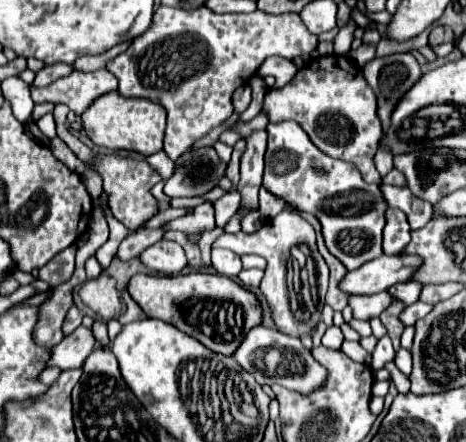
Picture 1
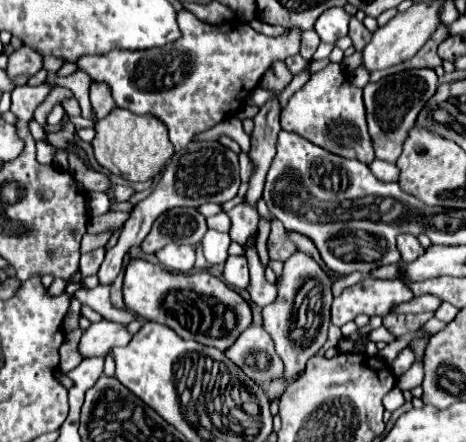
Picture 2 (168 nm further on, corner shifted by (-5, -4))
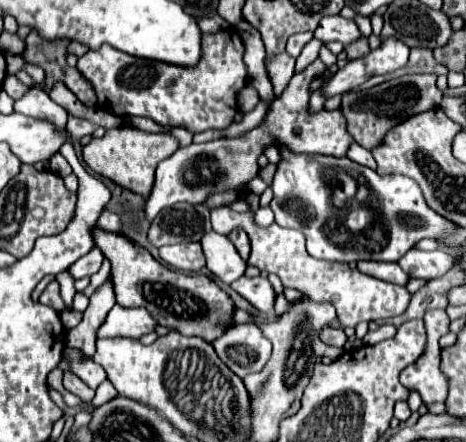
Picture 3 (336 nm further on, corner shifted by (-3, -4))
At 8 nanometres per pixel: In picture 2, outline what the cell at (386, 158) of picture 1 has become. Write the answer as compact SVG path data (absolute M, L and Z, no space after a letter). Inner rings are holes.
M434 69L402 71L386 79L380 79L378 83L368 83L364 87L366 121L376 159L396 163L402 151L402 143L416 123L416 115L422 111L424 103L428 103L428 99L436 93L436 89L438 89L438 75L434 73Z

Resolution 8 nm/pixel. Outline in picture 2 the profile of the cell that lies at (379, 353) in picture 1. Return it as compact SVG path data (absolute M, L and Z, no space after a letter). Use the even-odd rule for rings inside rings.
M406 349L406 351L402 351L394 361L392 361L392 371L394 371L394 375L396 377L400 377L402 373L406 373L412 365L416 363L416 353L412 351L412 349Z

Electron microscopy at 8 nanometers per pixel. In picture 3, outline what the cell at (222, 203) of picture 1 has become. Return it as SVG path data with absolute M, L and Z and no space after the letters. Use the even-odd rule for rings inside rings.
M211 230L204 234L200 243L206 255L206 267L214 277L220 277L230 285L244 273L246 261L240 259L234 243L226 235Z

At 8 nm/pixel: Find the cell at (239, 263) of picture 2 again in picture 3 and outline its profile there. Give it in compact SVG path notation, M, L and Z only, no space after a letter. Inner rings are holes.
M242 275L240 279L236 279L232 283L232 289L236 293L240 293L246 301L250 301L258 311L262 313L268 313L272 311L272 305L274 305L274 289L270 285L270 281L266 277L246 277Z

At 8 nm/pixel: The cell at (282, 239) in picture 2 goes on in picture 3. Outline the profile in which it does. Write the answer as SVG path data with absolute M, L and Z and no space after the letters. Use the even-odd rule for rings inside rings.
M228 207L212 209L212 229L216 233L228 235L234 227L244 227L246 233L250 235L252 243L250 265L256 265L258 269L268 273L276 273L282 279L284 287L294 287L298 291L308 293L316 301L332 303L338 315L338 323L342 327L356 327L360 321L396 317L404 313L410 303L410 293L406 287L368 277L358 269L350 271L346 263L330 263L310 257L306 253L302 233L294 229L284 229L278 223L272 223L270 227L256 227L254 217L250 213L236 213L230 211Z

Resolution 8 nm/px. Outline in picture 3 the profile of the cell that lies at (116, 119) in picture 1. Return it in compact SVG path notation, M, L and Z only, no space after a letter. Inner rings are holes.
M114 127L108 129L100 139L92 139L84 147L84 161L92 171L116 181L118 185L142 197L148 197L154 185L156 165L168 159L176 149L178 149L178 141L170 133L162 135L162 133L146 133L136 127Z

